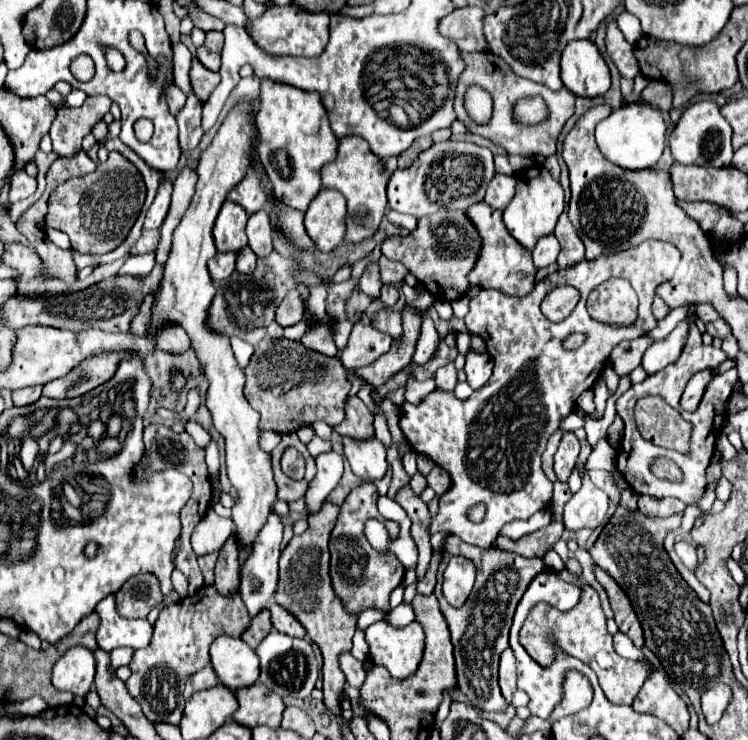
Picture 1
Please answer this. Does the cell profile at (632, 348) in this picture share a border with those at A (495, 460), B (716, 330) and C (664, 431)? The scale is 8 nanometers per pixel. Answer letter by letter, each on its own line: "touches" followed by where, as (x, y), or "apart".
A: touches (623, 340)
B: apart
C: apart

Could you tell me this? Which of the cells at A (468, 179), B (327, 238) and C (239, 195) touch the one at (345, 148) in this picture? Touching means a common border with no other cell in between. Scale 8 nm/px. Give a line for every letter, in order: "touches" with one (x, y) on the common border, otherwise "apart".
A: touches (386, 193)
B: touches (345, 207)
C: apart

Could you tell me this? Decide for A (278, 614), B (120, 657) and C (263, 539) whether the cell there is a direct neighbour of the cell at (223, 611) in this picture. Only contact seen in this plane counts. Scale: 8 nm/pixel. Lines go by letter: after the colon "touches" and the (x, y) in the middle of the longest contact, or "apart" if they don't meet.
A: apart
B: touches (131, 657)
C: touches (244, 604)

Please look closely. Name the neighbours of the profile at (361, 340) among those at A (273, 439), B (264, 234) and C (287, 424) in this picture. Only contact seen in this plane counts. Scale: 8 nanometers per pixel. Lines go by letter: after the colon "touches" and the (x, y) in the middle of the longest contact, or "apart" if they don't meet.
A: apart
B: apart
C: touches (342, 361)

